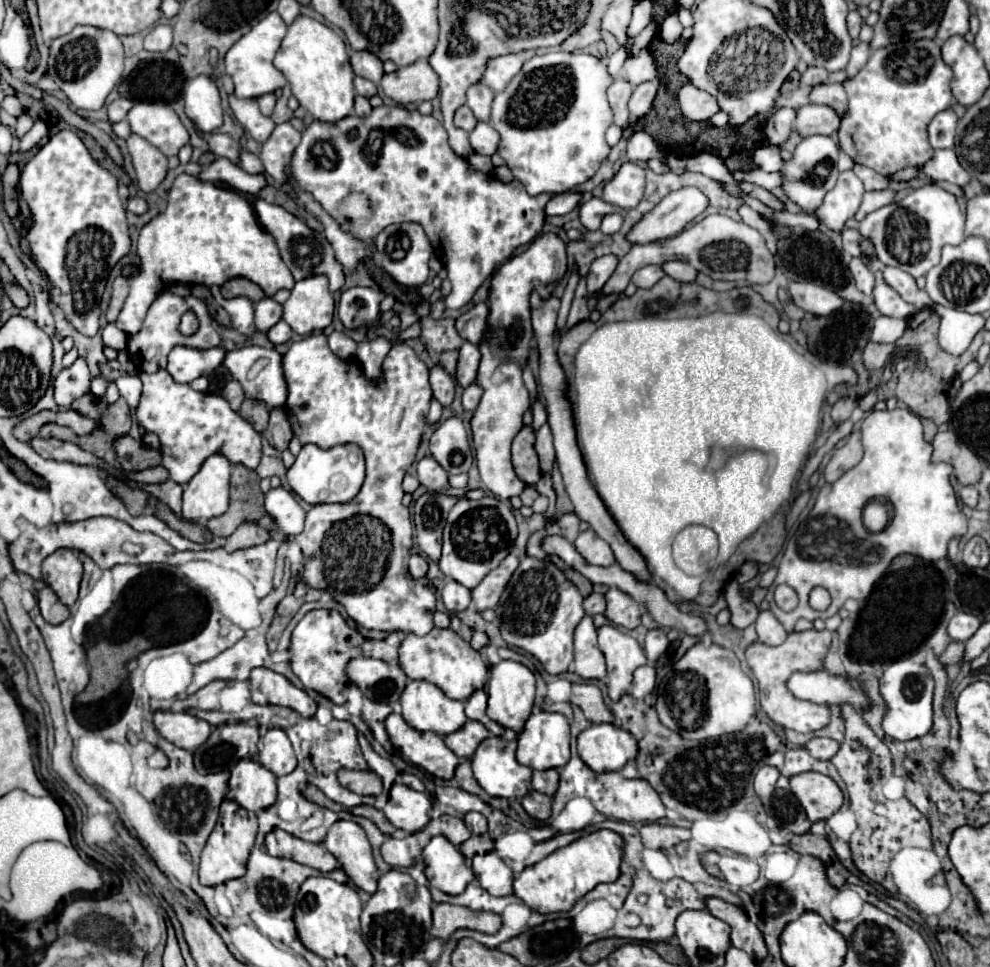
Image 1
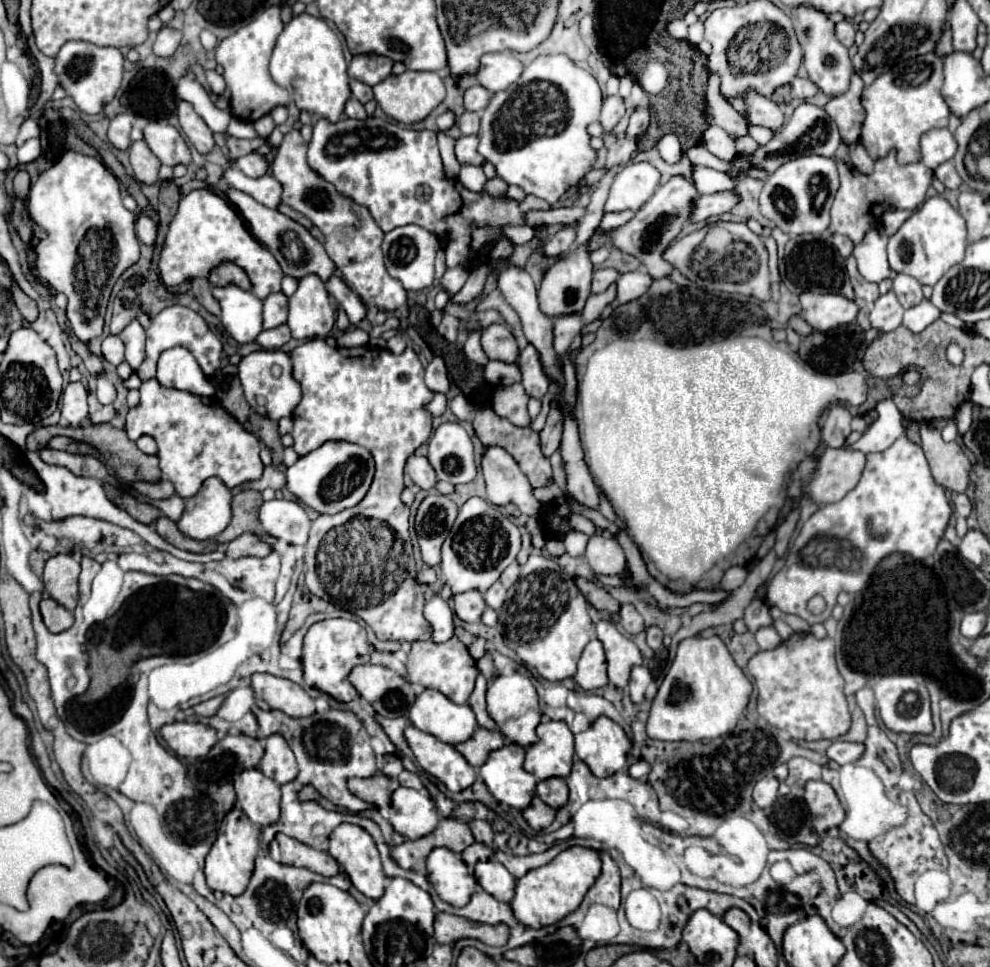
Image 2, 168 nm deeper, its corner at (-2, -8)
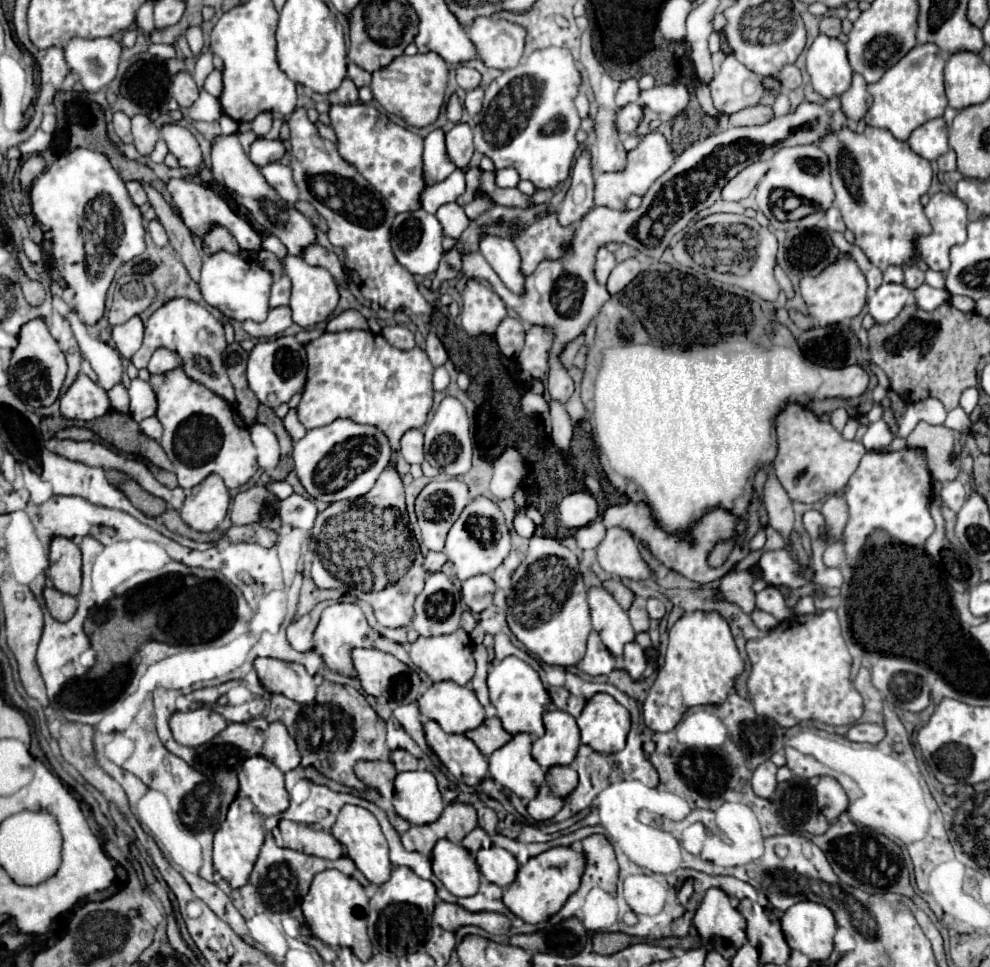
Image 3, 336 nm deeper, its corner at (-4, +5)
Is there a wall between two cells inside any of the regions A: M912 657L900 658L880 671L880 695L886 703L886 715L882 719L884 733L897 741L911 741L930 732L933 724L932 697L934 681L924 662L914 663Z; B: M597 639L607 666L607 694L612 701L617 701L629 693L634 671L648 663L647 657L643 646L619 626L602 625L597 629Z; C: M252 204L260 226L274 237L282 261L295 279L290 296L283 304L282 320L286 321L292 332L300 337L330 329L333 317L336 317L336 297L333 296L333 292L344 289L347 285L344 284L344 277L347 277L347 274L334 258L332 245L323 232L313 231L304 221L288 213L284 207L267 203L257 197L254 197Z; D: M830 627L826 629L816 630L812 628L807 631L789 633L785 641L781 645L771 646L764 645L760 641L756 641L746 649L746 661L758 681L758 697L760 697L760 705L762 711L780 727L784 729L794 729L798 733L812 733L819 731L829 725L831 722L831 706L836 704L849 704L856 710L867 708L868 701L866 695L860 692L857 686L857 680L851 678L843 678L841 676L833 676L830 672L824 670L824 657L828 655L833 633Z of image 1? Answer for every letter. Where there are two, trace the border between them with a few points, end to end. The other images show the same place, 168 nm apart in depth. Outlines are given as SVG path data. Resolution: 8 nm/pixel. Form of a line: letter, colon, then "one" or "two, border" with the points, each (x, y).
A: one
B: one
C: two, border (295, 281), (310, 275), (324, 275), (332, 292)
D: two, border (823, 670), (812, 672), (796, 671), (787, 679), (786, 685), (798, 698), (831, 705)

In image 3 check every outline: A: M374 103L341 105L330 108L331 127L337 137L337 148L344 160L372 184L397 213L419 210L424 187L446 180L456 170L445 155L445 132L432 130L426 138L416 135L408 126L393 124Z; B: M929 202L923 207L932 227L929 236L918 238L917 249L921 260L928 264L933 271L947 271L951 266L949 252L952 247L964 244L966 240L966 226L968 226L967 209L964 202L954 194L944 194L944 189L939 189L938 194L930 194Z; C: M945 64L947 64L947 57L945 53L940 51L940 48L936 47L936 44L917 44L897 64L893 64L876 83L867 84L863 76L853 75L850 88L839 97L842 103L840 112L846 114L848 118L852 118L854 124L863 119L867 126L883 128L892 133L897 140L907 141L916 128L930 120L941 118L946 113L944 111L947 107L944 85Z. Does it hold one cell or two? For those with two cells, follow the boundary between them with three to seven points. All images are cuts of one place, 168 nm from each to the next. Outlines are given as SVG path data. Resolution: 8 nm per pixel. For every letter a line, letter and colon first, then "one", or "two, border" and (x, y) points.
A: two, border (423, 138), (421, 169), (426, 186)
B: one
C: two, border (867, 84), (867, 92), (871, 96), (872, 102), (863, 118)

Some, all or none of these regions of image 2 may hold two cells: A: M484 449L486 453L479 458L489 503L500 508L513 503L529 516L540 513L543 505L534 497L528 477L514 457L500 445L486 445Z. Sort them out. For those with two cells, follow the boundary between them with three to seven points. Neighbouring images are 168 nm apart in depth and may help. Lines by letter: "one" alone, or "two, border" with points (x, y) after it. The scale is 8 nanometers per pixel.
A: one

